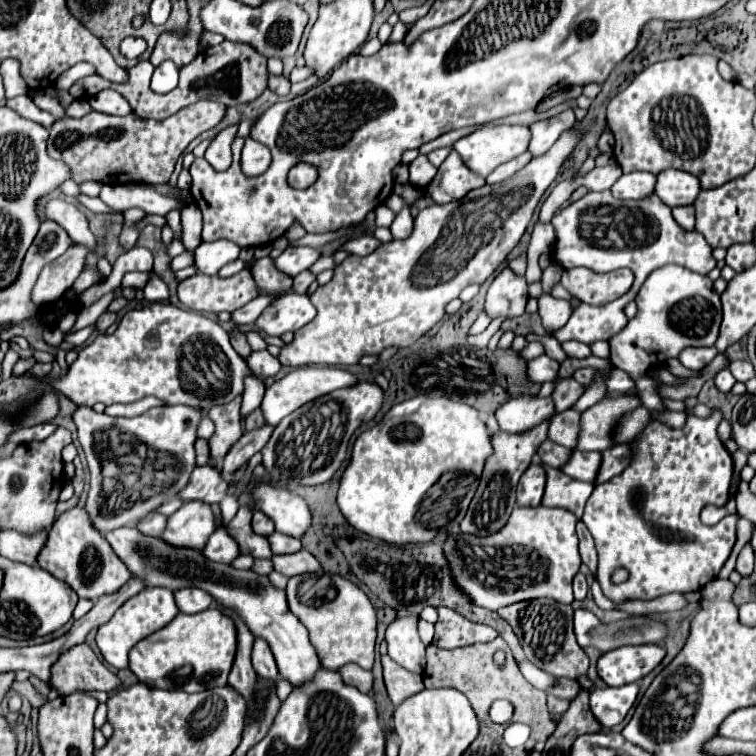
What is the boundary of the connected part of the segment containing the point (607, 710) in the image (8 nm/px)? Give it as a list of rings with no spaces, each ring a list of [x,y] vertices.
[[[623,685],[623,687],[605,687],[605,689],[593,689],[589,693],[591,711],[597,717],[597,721],[603,725],[603,729],[611,729],[613,725],[619,725],[629,709],[633,707],[639,693],[639,685]]]

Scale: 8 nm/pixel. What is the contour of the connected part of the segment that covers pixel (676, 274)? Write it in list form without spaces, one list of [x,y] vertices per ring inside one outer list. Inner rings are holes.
[[[677,265],[655,269],[639,289],[635,301],[637,315],[609,341],[613,365],[635,381],[635,389],[637,379],[643,379],[649,367],[663,365],[685,347],[713,347],[719,337],[721,301],[713,289],[713,281],[705,275]]]

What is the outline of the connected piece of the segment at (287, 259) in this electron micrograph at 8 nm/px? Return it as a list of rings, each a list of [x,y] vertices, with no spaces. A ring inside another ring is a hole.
[[[289,247],[277,259],[273,259],[273,263],[281,273],[295,277],[301,271],[309,269],[319,259],[319,255],[321,251],[313,247]]]

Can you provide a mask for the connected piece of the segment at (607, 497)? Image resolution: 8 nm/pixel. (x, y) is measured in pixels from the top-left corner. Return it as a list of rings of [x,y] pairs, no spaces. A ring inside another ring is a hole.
[[[713,411],[711,417],[687,417],[683,429],[671,429],[659,421],[651,421],[647,429],[635,437],[633,465],[607,483],[595,485],[583,513],[583,523],[595,539],[599,553],[597,577],[603,593],[613,601],[623,599],[653,599],[665,593],[699,591],[705,583],[715,579],[727,561],[735,543],[737,515],[721,519],[717,525],[703,525],[699,513],[705,505],[725,505],[733,479],[733,459],[717,437],[721,413]],[[617,569],[627,569],[629,577],[623,583],[613,583],[611,577]]]

